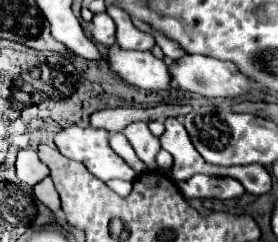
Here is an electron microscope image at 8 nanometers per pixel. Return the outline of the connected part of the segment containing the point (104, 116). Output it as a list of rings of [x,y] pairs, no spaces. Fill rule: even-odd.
[[[156,106],[156,108],[106,108],[90,116],[90,126],[104,128],[108,132],[120,132],[132,122],[164,120],[168,116],[182,116],[190,112],[188,106]]]

